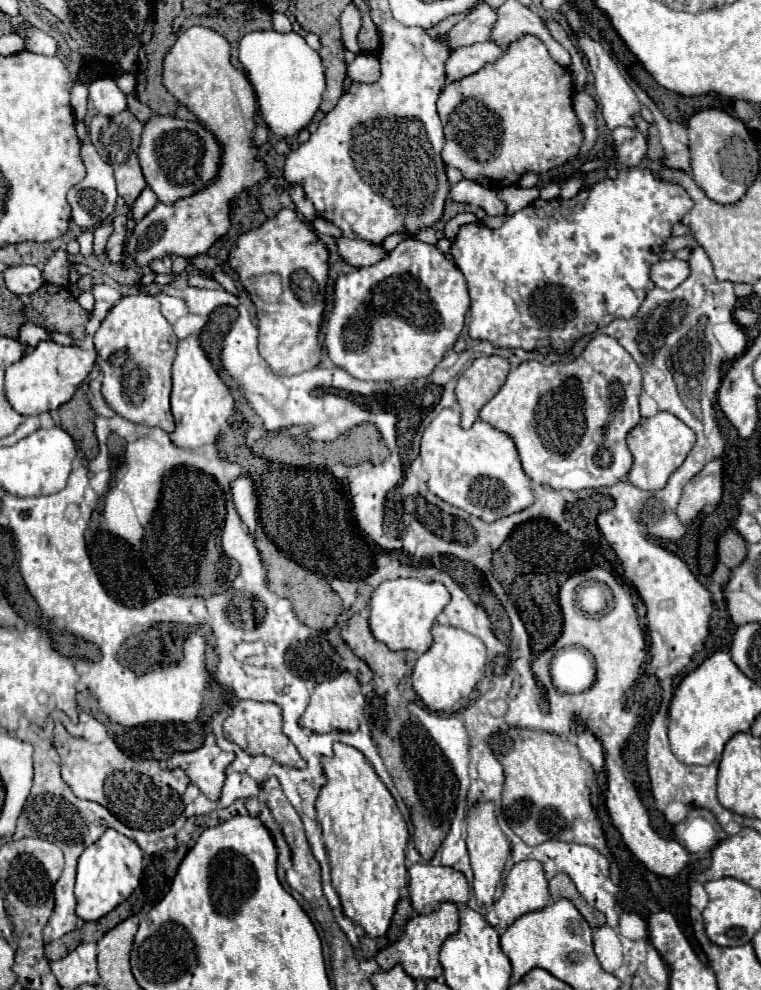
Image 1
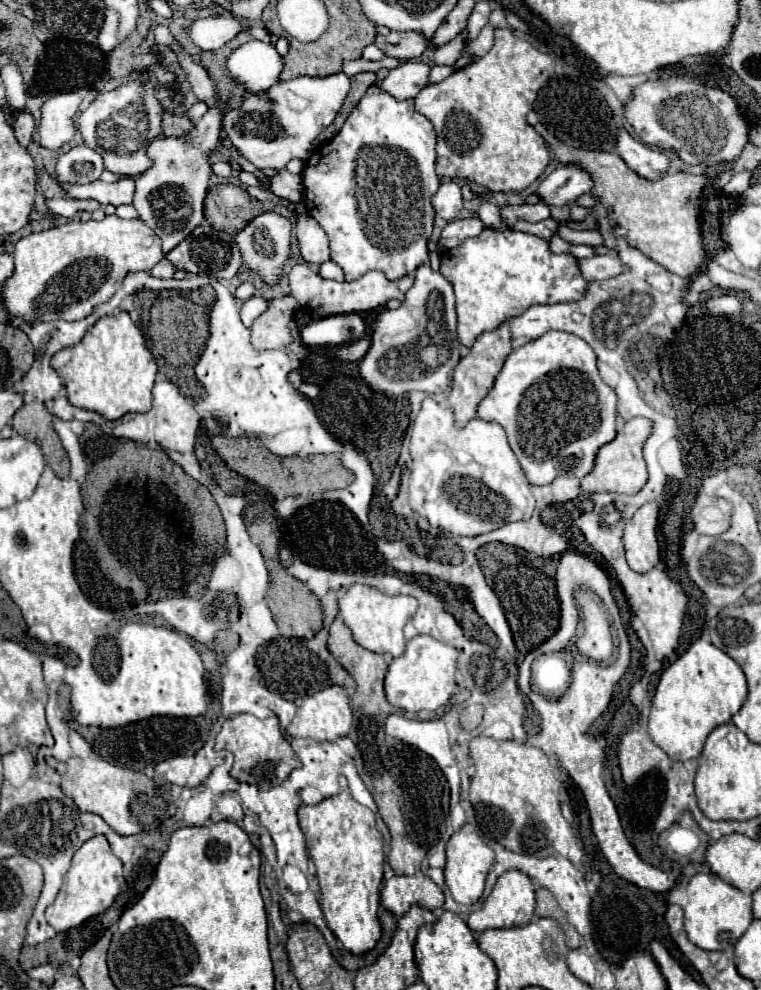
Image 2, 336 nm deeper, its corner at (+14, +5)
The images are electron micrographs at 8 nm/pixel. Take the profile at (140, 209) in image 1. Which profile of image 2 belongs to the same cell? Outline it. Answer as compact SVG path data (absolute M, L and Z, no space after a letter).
M96 180L90 184L60 184L60 190L68 196L68 198L94 198L100 204L112 204L112 206L120 206L120 204L132 204L132 196L134 196L134 180L120 180L114 184Z

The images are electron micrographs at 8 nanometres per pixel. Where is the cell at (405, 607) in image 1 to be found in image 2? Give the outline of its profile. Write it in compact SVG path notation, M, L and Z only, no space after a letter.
M352 584L342 596L340 596L340 614L344 618L344 624L350 628L354 640L378 654L392 654L394 658L400 656L406 650L406 638L404 638L404 626L412 618L412 614L418 608L418 600L412 596L388 596L372 586Z

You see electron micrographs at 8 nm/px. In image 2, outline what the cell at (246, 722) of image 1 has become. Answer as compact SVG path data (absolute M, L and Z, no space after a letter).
M238 714L224 722L222 736L226 740L226 750L234 754L234 766L230 770L230 776L238 782L252 784L260 790L270 790L274 786L280 786L290 776L290 772L300 766L290 742L280 732L278 718L274 716L260 720L252 714Z

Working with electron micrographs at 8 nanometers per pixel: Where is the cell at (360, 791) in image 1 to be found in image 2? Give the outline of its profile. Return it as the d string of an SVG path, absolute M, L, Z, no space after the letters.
M340 778L340 786L342 792L338 796L326 798L316 806L300 806L298 822L306 838L306 850L316 866L324 920L344 950L358 956L372 950L380 940L376 912L380 906L384 850L374 814L352 798L346 778Z

